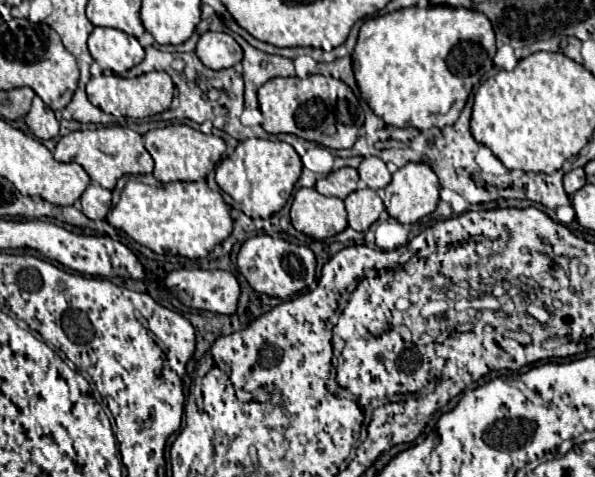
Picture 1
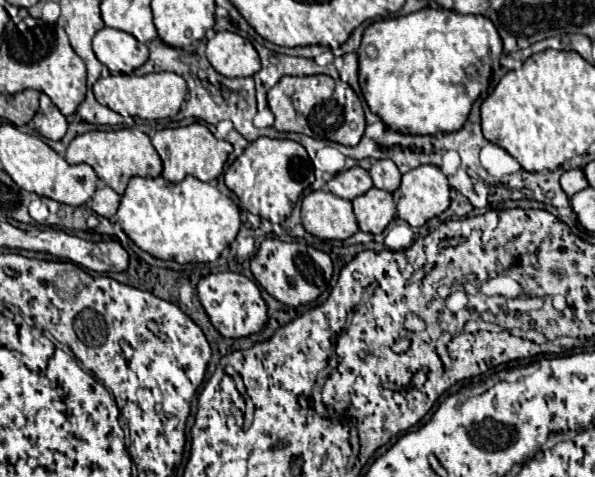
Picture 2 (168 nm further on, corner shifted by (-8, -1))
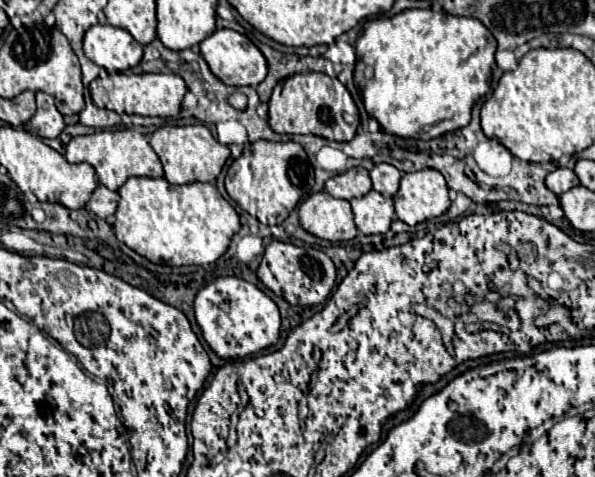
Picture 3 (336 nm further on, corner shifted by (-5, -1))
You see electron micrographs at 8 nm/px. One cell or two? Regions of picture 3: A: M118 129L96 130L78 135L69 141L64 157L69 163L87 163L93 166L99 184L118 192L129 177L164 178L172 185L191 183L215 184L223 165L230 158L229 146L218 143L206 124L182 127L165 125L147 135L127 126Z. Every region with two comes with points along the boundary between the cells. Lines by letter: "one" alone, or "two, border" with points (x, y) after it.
A: two, border (149, 135), (149, 144), (160, 160), (164, 177)

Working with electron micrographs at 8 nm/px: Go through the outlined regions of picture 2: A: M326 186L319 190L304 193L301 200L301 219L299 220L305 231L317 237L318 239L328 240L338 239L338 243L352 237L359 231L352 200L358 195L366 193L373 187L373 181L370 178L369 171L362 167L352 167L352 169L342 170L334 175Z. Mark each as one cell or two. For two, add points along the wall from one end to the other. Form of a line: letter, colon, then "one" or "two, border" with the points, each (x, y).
A: two, border (325, 187), (333, 194), (351, 201)

